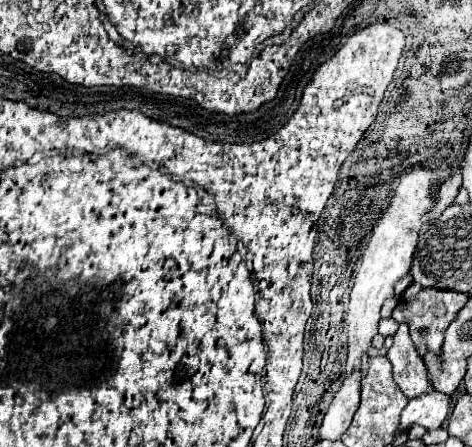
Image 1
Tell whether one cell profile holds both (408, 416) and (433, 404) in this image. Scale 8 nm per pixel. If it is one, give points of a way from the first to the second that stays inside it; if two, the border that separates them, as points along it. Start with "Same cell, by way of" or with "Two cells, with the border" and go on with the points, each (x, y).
Same cell, by way of (420, 411)

